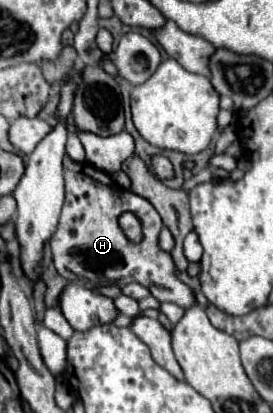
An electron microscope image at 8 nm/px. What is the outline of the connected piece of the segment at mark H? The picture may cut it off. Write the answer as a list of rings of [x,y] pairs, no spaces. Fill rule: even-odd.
[[[67,154],[63,159],[63,168],[65,200],[59,218],[59,234],[49,240],[57,272],[69,282],[77,282],[77,278],[87,280],[93,288],[109,284],[123,288],[123,284],[135,280],[143,284],[159,302],[173,302],[183,308],[193,306],[195,298],[191,288],[175,276],[175,262],[171,254],[165,254],[165,250],[159,248],[157,238],[163,222],[153,204],[131,190],[119,188],[119,184],[115,184],[103,170],[97,170],[87,162],[73,162]],[[125,210],[139,214],[143,222],[143,240],[139,244],[131,244],[117,224],[117,216]]]

